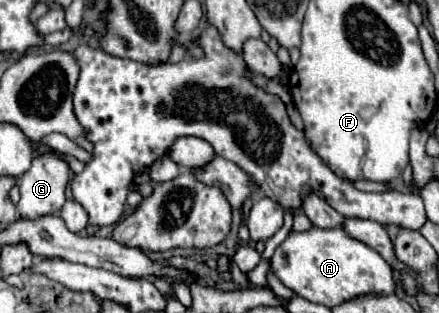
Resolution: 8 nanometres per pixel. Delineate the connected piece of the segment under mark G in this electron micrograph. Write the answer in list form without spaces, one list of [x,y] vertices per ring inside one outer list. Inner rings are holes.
[[[52,154],[34,158],[32,162],[34,162],[32,168],[20,178],[20,200],[16,204],[16,208],[24,220],[36,220],[36,218],[42,218],[48,214],[58,214],[62,204],[66,202],[64,190],[68,186],[68,174],[70,174],[68,164]]]

